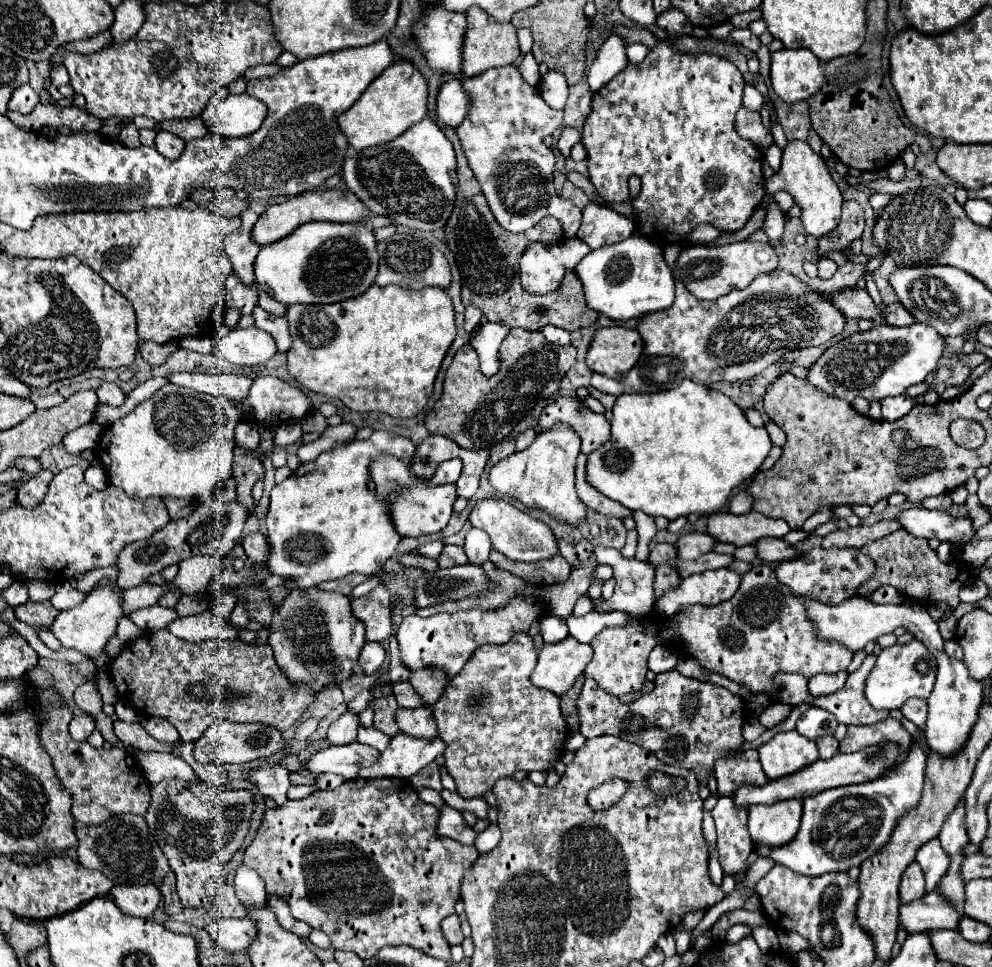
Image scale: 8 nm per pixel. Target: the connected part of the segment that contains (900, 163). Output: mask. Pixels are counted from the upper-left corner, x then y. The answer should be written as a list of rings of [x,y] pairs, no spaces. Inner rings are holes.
[[[898,158],[890,168],[888,168],[888,178],[890,180],[902,180],[906,174],[906,164],[902,158]]]

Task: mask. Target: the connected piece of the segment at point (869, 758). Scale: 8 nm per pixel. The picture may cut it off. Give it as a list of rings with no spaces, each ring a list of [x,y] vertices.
[[[880,744],[880,746],[868,746],[860,752],[854,754],[836,754],[830,760],[816,760],[814,764],[778,778],[778,780],[768,780],[762,788],[760,786],[752,786],[752,784],[742,784],[736,792],[734,792],[734,804],[742,810],[748,810],[754,804],[774,804],[780,800],[790,800],[790,798],[808,798],[814,796],[822,790],[828,788],[838,788],[838,786],[846,786],[846,784],[860,784],[860,782],[868,782],[874,780],[882,774],[882,770],[892,764],[898,758],[898,744]]]

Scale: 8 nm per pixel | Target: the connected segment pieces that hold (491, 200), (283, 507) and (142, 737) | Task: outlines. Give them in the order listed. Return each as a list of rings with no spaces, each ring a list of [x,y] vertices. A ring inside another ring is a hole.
[[[516,66],[488,70],[462,82],[470,92],[472,106],[456,132],[498,224],[508,232],[526,232],[542,218],[554,216],[562,224],[562,236],[574,238],[582,214],[572,202],[556,196],[552,184],[556,158],[542,144],[542,138],[562,124],[562,112],[552,110],[538,90],[522,80]]]
[[[374,432],[368,440],[352,440],[348,444],[340,444],[338,448],[334,448],[334,452],[324,452],[322,456],[318,456],[318,460],[300,464],[290,478],[274,486],[270,494],[270,510],[266,516],[268,540],[270,540],[270,556],[266,566],[270,574],[288,580],[284,582],[284,586],[308,590],[320,582],[338,580],[352,572],[370,576],[380,572],[386,560],[396,552],[400,536],[398,532],[394,532],[390,516],[382,512],[382,504],[378,504],[374,490],[368,490],[366,486],[368,482],[366,468],[370,466],[370,460],[378,452],[390,452],[406,460],[406,464],[410,464],[414,442],[402,436],[394,436],[392,432]]]
[[[116,720],[114,722],[114,732],[116,732],[116,736],[124,744],[130,744],[130,746],[142,750],[142,752],[152,750],[152,752],[168,752],[168,754],[174,754],[178,750],[178,746],[180,746],[180,740],[174,742],[174,744],[158,742],[138,722],[120,722],[120,720]]]

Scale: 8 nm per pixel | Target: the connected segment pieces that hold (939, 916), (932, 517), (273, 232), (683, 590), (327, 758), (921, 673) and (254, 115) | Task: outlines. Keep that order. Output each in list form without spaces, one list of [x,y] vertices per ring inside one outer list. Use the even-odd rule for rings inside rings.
[[[930,892],[920,900],[900,906],[900,924],[912,932],[928,930],[958,930],[960,914],[954,904],[940,892]]]
[[[910,508],[896,518],[904,530],[918,538],[938,538],[940,542],[952,542],[962,546],[970,542],[976,534],[972,520],[962,514],[950,514],[946,510],[926,510]]]
[[[324,188],[324,190],[312,190],[312,192],[302,192],[294,198],[288,198],[286,202],[272,204],[264,214],[260,214],[256,226],[254,226],[254,240],[262,244],[272,244],[274,240],[280,240],[282,236],[288,236],[294,228],[314,222],[314,220],[324,220],[324,222],[358,222],[366,220],[372,212],[368,206],[350,190],[336,190],[336,188]]]
[[[730,568],[706,570],[702,574],[688,576],[680,586],[656,602],[656,610],[662,616],[672,616],[682,604],[702,604],[716,606],[728,600],[740,586],[742,576]]]
[[[350,742],[344,746],[322,748],[320,752],[312,754],[310,760],[302,762],[302,768],[312,774],[334,772],[348,780],[358,774],[358,768],[374,764],[374,760],[378,760],[378,756],[380,756],[380,752],[374,750],[372,746],[360,744],[360,742]]]
[[[910,640],[908,644],[894,644],[884,648],[866,680],[866,698],[874,708],[900,708],[908,698],[928,698],[936,682],[936,660],[932,652],[920,642]]]
[[[228,94],[226,98],[212,96],[200,118],[210,132],[220,136],[250,136],[266,118],[266,106],[248,94]]]

